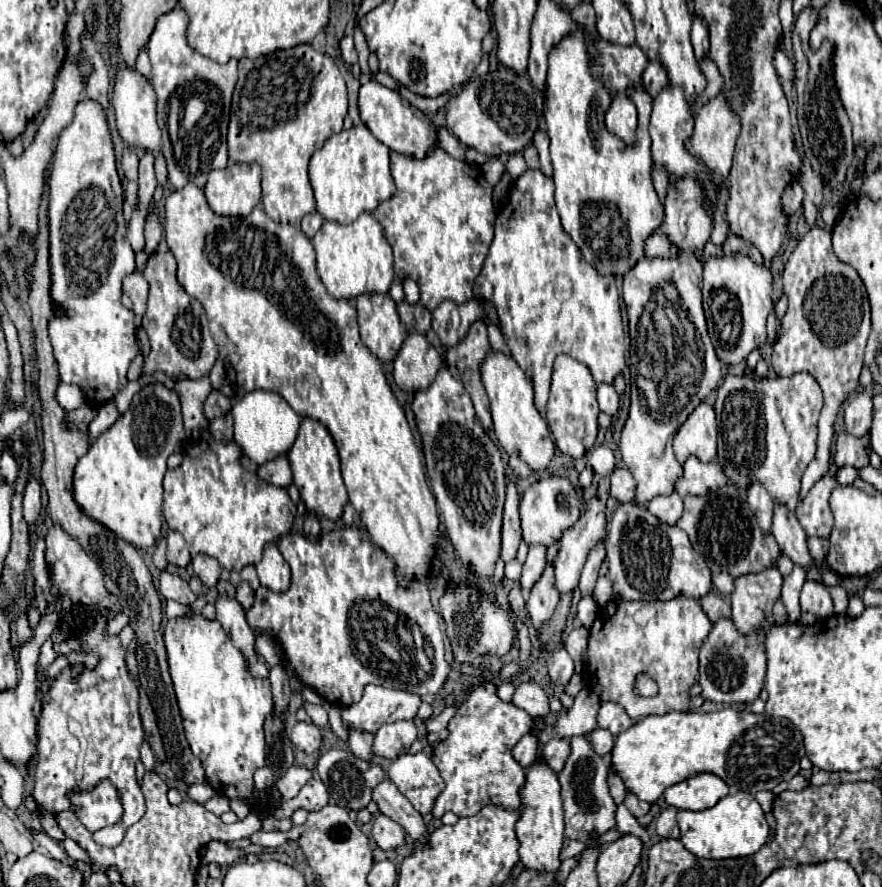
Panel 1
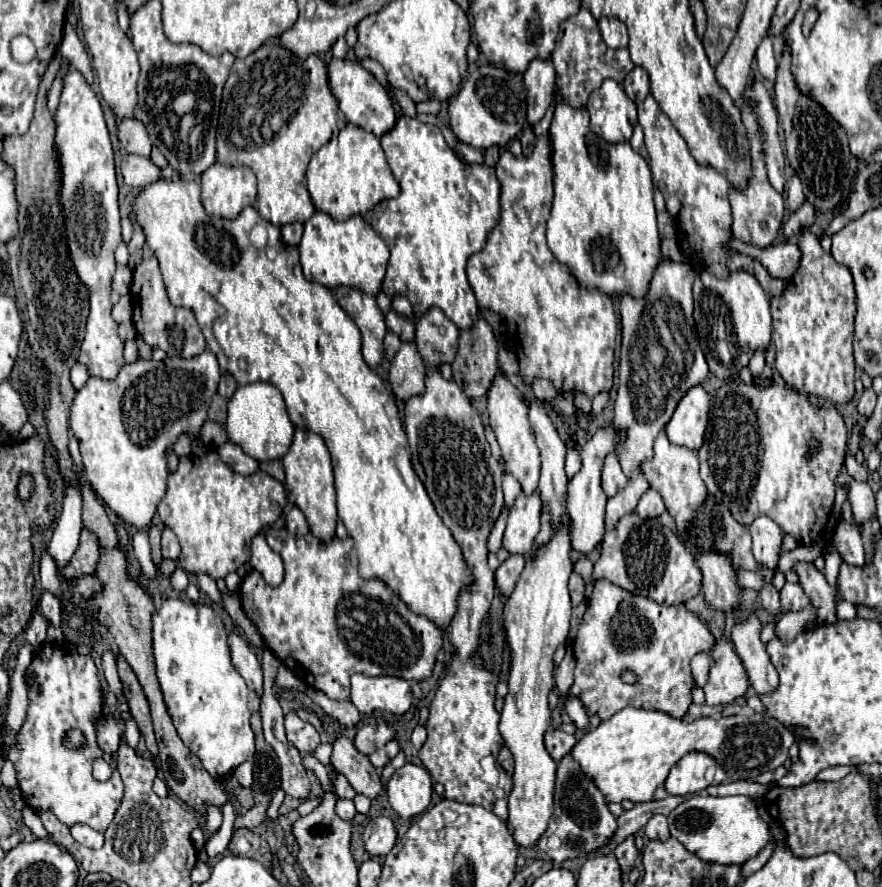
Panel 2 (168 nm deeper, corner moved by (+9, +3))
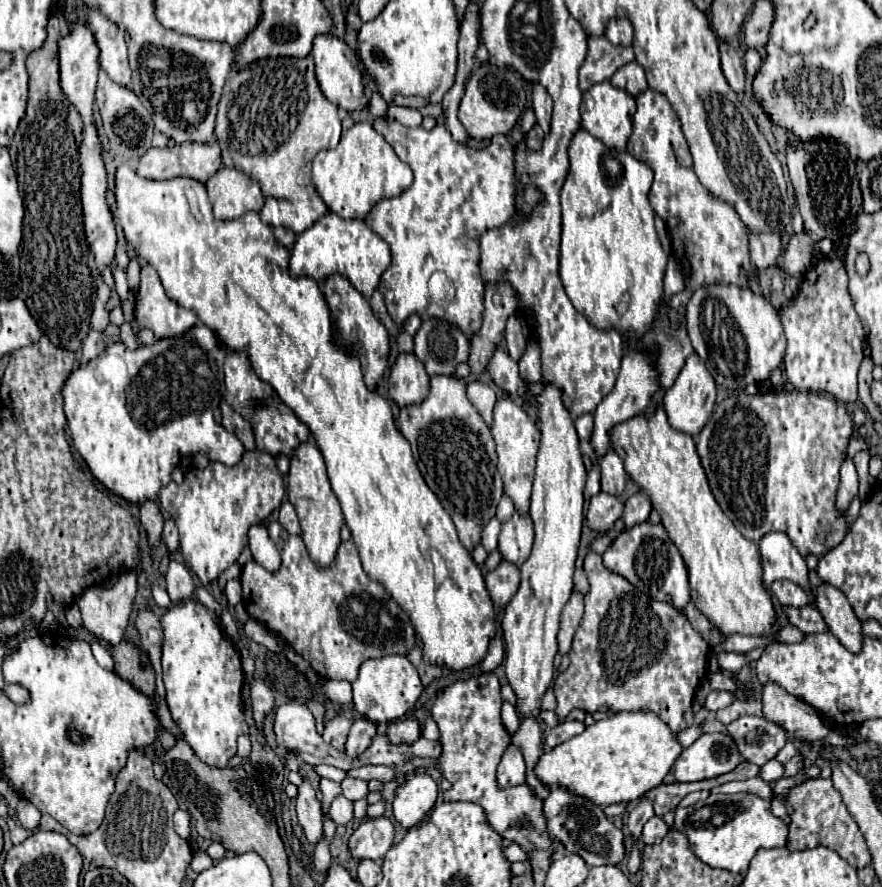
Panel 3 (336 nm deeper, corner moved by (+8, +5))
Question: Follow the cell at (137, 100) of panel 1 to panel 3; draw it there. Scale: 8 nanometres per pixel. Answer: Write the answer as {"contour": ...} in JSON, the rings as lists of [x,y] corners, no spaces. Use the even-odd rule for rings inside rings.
{"contour":[[[92,6],[88,10],[88,26],[96,38],[100,56],[98,62],[102,70],[120,86],[130,88],[130,66],[128,66],[128,46],[118,26],[100,12],[100,8]]]}

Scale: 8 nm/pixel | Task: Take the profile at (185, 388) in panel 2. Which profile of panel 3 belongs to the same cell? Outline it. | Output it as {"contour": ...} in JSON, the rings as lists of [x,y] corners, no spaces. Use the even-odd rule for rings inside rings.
{"contour":[[[198,324],[194,326],[192,330],[188,330],[182,338],[166,338],[166,340],[158,340],[156,344],[152,346],[140,346],[136,350],[128,350],[122,342],[116,342],[116,344],[110,344],[104,348],[104,352],[94,358],[92,362],[88,362],[86,366],[80,366],[76,372],[70,374],[70,378],[66,380],[64,388],[62,388],[62,396],[64,396],[64,414],[66,414],[66,420],[68,420],[68,428],[70,428],[70,436],[72,436],[72,442],[76,446],[76,450],[80,452],[80,456],[84,458],[84,462],[88,464],[90,472],[94,474],[94,478],[104,484],[106,490],[114,492],[116,496],[124,498],[126,502],[130,504],[144,504],[148,500],[156,500],[158,492],[162,486],[166,486],[171,481],[172,468],[174,468],[174,452],[180,454],[182,448],[188,448],[192,450],[192,454],[196,452],[204,452],[208,454],[210,460],[218,460],[218,462],[224,462],[226,466],[236,466],[240,462],[240,458],[244,456],[244,444],[234,436],[234,434],[228,434],[222,426],[218,426],[214,422],[214,408],[218,408],[220,400],[222,400],[222,388],[224,388],[224,374],[222,374],[222,364],[224,364],[224,350],[222,350],[222,344],[220,340],[216,338],[216,334],[212,334],[212,330],[208,330],[208,326],[204,324]]]}

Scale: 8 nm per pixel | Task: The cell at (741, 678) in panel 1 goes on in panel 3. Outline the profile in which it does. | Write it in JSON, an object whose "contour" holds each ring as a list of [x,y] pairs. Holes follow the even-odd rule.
{"contour":[[[712,690],[704,702],[704,708],[708,710],[720,710],[726,708],[730,702],[734,700],[734,696],[730,692],[722,692],[722,690]]]}

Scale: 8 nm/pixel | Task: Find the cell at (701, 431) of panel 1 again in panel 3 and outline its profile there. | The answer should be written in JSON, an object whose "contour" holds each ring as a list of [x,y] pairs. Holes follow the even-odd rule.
{"contour":[[[694,354],[692,358],[688,358],[684,370],[680,372],[678,380],[668,390],[668,394],[664,396],[664,402],[662,404],[664,404],[664,410],[668,414],[668,422],[670,422],[670,426],[674,430],[684,432],[684,434],[690,434],[690,436],[698,436],[698,432],[702,430],[702,426],[712,416],[714,400],[716,400],[714,378],[712,378],[712,374],[708,374],[704,362],[700,362],[700,358]]]}

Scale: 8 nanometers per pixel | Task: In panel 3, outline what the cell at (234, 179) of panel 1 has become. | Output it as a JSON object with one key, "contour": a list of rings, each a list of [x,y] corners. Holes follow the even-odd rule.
{"contour":[[[220,168],[206,182],[206,190],[218,220],[236,220],[248,210],[260,212],[264,204],[260,184],[234,168]]]}

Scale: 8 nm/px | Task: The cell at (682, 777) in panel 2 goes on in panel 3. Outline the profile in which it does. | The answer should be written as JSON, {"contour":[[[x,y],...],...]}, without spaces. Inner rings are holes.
{"contour":[[[702,734],[674,762],[676,782],[700,782],[732,772],[740,762],[728,734]]]}

